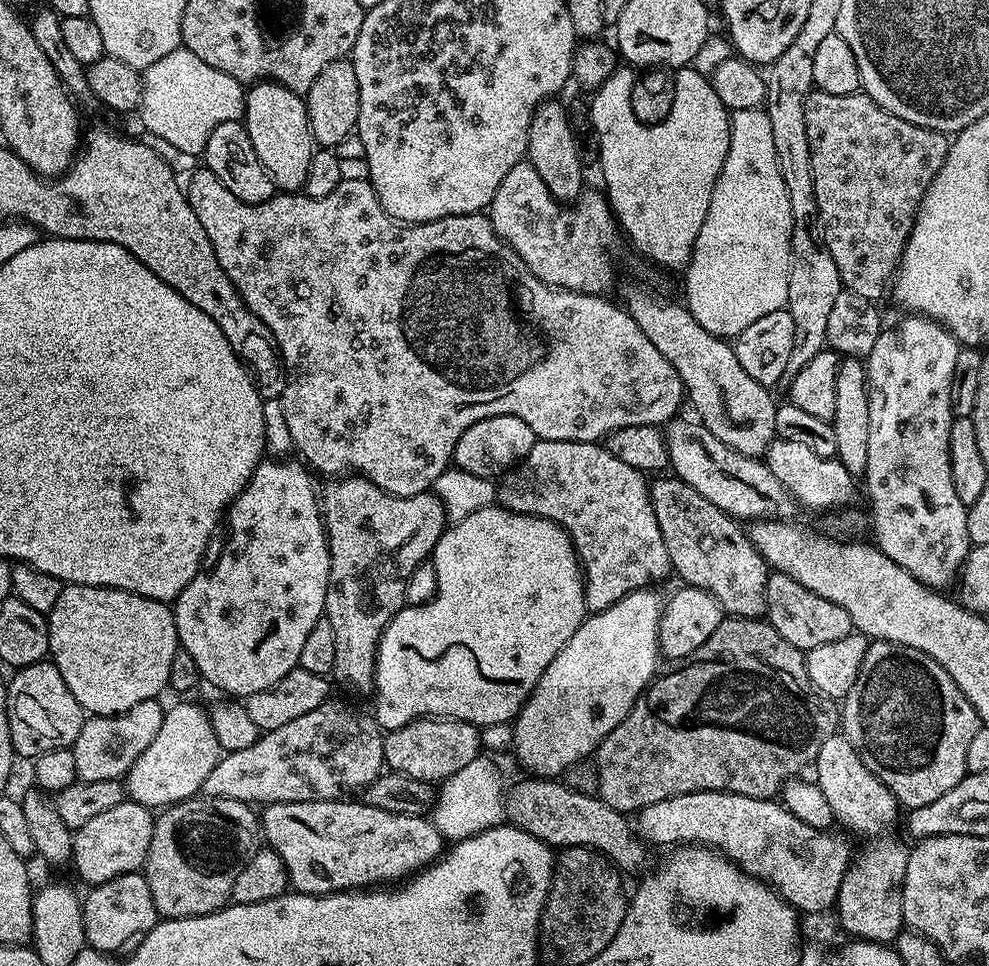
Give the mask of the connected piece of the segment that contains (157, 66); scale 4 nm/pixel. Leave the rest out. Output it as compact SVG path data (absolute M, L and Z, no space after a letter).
M186 47L176 48L143 71L140 116L154 138L171 142L178 150L203 153L214 127L222 122L243 119L245 89L240 81L216 70Z

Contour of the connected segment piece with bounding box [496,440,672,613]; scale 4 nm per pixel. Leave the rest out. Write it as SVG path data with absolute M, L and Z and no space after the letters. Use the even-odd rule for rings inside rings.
M536 440L519 467L499 481L496 499L499 507L553 520L568 532L584 570L584 606L589 613L606 610L614 606L614 602L626 598L626 594L647 589L655 585L652 584L655 580L669 575L672 563L666 554L666 542L662 542L662 530L654 514L649 477L614 458L603 443Z

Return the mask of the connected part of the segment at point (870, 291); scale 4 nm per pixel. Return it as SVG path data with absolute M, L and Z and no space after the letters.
M814 90L806 98L806 138L810 141L810 166L814 174L814 194L820 211L820 230L824 233L824 245L830 250L830 258L834 258L834 266L838 266L841 285L854 294L862 294L862 298L873 302L880 302L884 295L889 295L894 284L894 277L901 267L900 255L905 255L912 235L912 222L916 211L920 208L922 198L942 162L948 157L949 137L942 132L935 132L922 126L914 126L914 122L906 122L894 114L890 114L878 102L874 102L863 91L851 92L848 96L835 96Z

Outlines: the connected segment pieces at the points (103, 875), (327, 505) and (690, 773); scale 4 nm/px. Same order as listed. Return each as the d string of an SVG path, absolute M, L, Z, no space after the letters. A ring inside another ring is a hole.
M125 798L118 806L113 806L111 810L105 810L102 814L90 818L86 826L75 829L72 832L72 859L71 867L76 867L76 872L88 883L88 886L105 884L122 874L140 872L144 866L144 859L150 850L150 838L154 830L153 809L137 804L131 798Z
M345 474L339 478L332 478L327 481L325 488L319 489L320 514L324 518L324 533L328 535L328 549L332 557L330 558L330 578L328 579L328 593L324 603L324 616L334 626L334 666L332 667L332 676L344 688L349 688L352 692L373 691L376 683L376 647L380 645L380 635L384 628L389 624L400 609L405 607L406 586L410 574L419 564L425 563L431 557L434 546L438 542L440 535L444 533L446 527L446 517L442 502L431 491L420 492L417 496L392 496L389 492L383 492L374 482L370 482L367 476L359 474Z
M725 618L718 630L714 630L714 634L710 634L710 638L706 638L706 642L702 642L702 646L698 646L698 650L694 650L692 656L679 666L673 667L676 668L673 672L668 672L665 676L657 675L634 702L628 717L618 726L614 726L610 734L606 734L606 738L594 753L596 784L600 787L598 796L623 814L632 814L654 802L667 800L670 796L681 796L691 792L733 792L763 800L775 797L788 780L800 773L805 764L815 760L818 750L822 750L822 742L833 736L838 728L837 705L816 691L808 677L804 658L805 653L786 642L786 638L782 638L782 634L778 634L778 630L774 630L767 619Z

